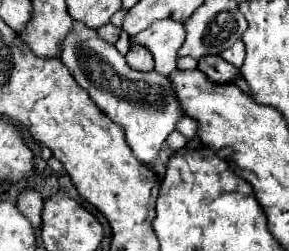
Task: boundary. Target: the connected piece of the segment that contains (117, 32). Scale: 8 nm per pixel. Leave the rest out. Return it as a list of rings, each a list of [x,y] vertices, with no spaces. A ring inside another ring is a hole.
[[[109,22],[109,24],[105,24],[105,26],[99,28],[99,34],[101,34],[101,38],[107,40],[109,44],[115,44],[115,42],[119,40],[119,36],[121,36],[121,28],[117,28],[117,26],[113,26],[113,24]]]

